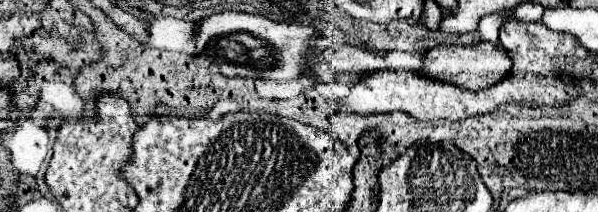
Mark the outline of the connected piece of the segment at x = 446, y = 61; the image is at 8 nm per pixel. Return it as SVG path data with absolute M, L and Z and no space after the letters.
M488 41L476 43L471 46L439 45L432 49L432 53L423 56L423 68L421 72L426 77L452 83L458 87L478 89L478 87L492 87L494 83L506 79L512 69L512 59L508 51L502 45L494 45Z

